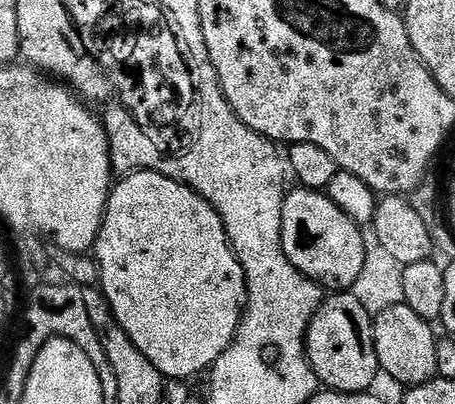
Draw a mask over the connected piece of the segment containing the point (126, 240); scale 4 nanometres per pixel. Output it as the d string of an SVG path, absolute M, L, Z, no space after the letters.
M139 170L131 172L121 179L122 182L110 191L110 199L106 205L106 215L102 221L102 227L92 247L93 257L98 264L98 280L102 295L110 305L110 311L114 313L115 320L124 328L124 332L140 348L140 352L151 364L162 373L163 379L190 378L193 374L209 371L215 360L234 342L238 326L242 322L242 312L246 308L246 273L240 264L240 260L234 255L230 247L230 241L226 235L224 224L220 216L212 207L199 196L195 190L182 182L172 180L168 176L158 173L156 170Z

